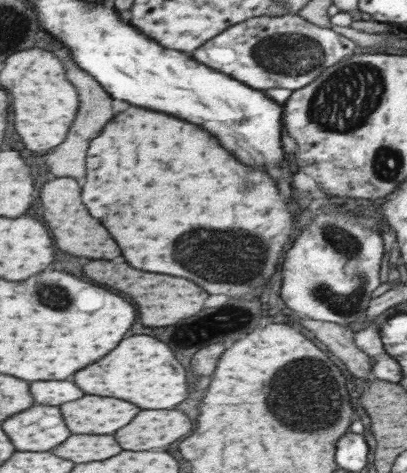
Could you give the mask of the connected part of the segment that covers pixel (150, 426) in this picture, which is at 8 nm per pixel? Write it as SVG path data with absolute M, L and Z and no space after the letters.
M142 410L128 426L116 432L124 450L166 450L192 430L192 420L178 410Z

